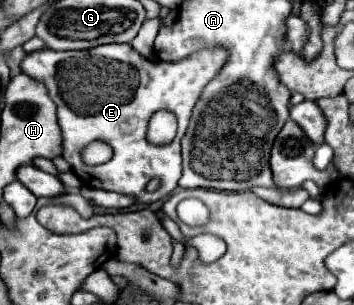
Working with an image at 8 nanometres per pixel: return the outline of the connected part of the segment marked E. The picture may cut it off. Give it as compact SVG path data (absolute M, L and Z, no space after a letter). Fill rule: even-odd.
M104 44L88 52L54 52L40 50L26 54L22 72L46 84L52 100L58 106L58 126L64 138L62 156L72 164L72 170L86 186L112 190L132 196L136 202L150 204L170 196L182 176L180 140L186 134L192 110L204 86L218 76L228 62L228 50L222 46L202 48L178 62L158 62L142 58L130 44ZM156 110L170 110L178 120L178 134L168 146L154 146L146 140L148 120ZM104 140L114 148L112 160L98 166L88 166L80 158L82 146ZM158 176L162 186L156 192L146 192L146 184Z

